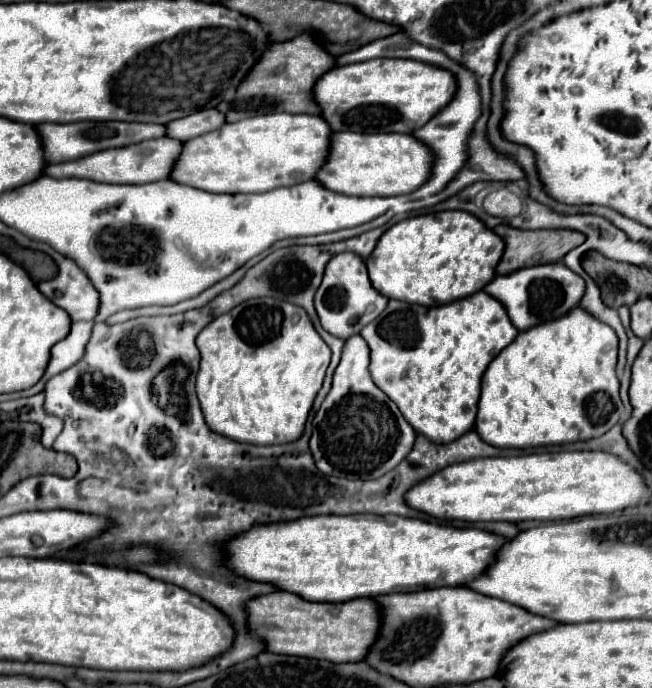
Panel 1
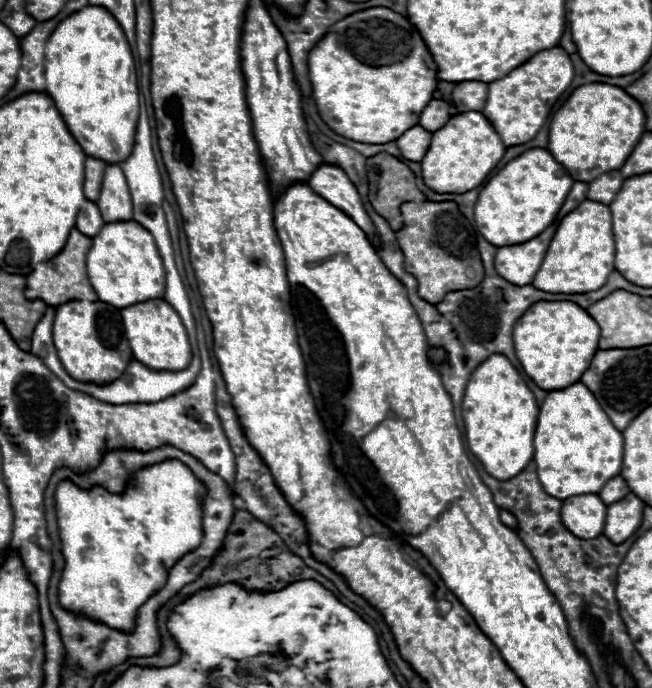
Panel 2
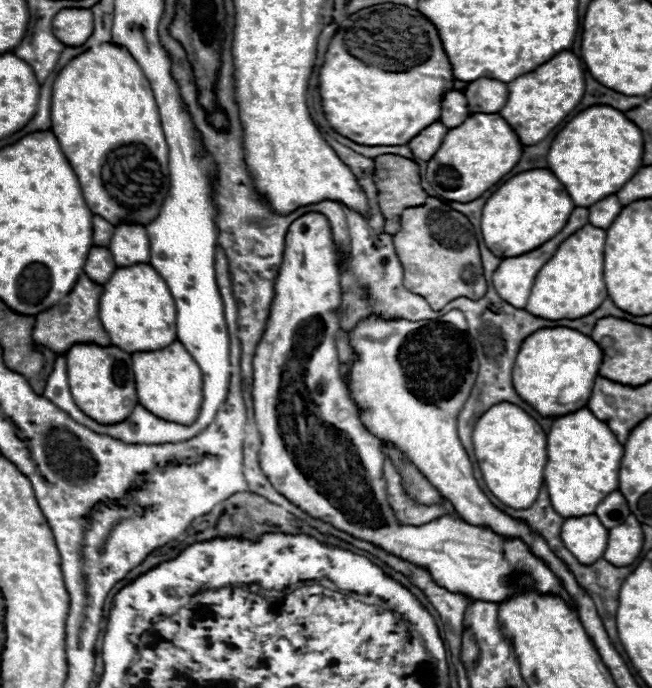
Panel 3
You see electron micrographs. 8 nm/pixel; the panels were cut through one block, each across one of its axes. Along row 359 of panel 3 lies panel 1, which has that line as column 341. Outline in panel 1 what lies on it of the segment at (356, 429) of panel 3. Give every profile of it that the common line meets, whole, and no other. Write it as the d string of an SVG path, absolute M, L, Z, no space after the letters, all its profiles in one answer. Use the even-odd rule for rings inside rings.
M342 252L332 258L332 262L326 266L324 280L316 292L314 298L316 312L320 316L322 326L338 336L338 338L350 338L354 334L360 334L360 330L378 318L378 314L386 308L388 298L376 292L370 284L364 260L354 252Z

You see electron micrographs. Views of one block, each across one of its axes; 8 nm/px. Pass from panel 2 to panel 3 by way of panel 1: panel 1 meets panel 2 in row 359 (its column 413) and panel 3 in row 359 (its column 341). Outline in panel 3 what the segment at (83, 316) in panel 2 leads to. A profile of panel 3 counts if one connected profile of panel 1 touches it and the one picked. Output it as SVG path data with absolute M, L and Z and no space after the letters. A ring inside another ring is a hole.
M76 344L70 352L66 352L66 360L72 396L86 416L92 416L92 420L98 420L98 424L118 424L132 414L134 406L138 404L138 396L130 354L114 346L102 348L94 344Z

